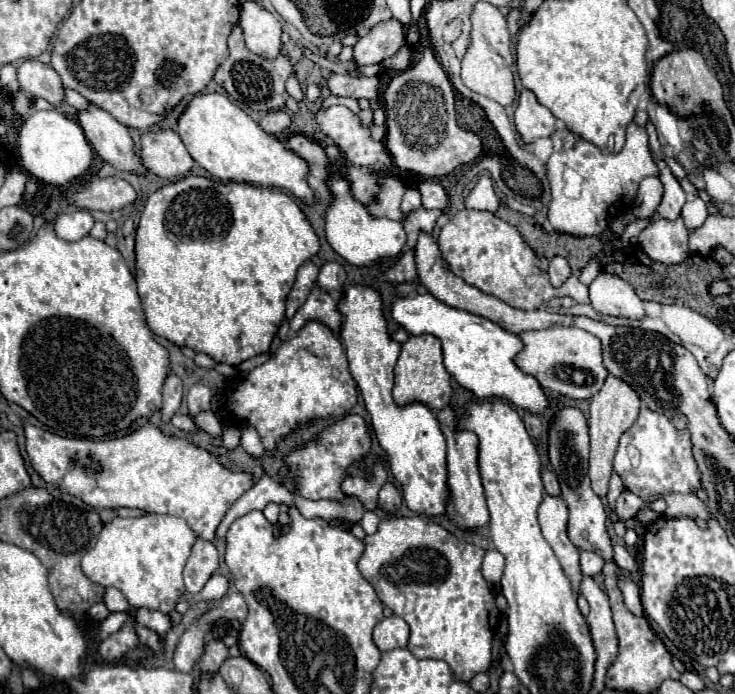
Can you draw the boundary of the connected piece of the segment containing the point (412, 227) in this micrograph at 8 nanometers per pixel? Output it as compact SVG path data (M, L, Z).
M414 209L408 213L408 225L406 225L406 233L408 233L408 243L406 247L402 249L402 253L406 249L412 249L416 245L416 239L418 235L424 231L424 233L430 233L434 229L434 223L436 223L436 217L442 213L438 209Z

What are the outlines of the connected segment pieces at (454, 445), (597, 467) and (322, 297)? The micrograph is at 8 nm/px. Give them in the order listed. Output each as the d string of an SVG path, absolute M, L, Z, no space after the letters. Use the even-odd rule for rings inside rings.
M448 405L448 409L436 411L436 417L438 417L442 433L448 441L448 485L450 485L450 499L452 499L448 503L450 521L460 525L462 529L478 531L482 525L486 525L490 521L490 515L488 515L488 507L486 507L486 499L484 499L480 469L476 465L476 445L478 445L476 433L468 433L468 431L460 433L460 429L456 429L456 413L450 405Z
M608 375L602 389L592 397L590 419L588 419L588 427L590 427L590 469L588 469L588 477L592 481L592 489L598 497L606 497L606 493L608 493L608 483L610 483L610 475L612 475L612 457L616 455L618 439L636 421L638 411L640 411L640 403L642 401L640 401L638 393L626 381L620 381L618 377L612 377L612 375Z
M318 285L312 287L306 303L290 319L290 331L300 331L302 325L308 321L320 321L320 323L328 325L334 333L340 331L342 317L338 313L336 299L330 293L322 291Z

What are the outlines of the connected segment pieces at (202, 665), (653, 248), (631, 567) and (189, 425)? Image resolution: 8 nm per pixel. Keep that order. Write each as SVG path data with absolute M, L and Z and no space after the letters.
M212 639L204 645L204 653L198 661L198 669L200 671L218 671L218 667L222 665L222 661L228 657L228 647L218 641L218 639Z
M658 217L638 235L638 243L650 259L664 265L676 265L690 255L688 235L690 233L682 217L678 217L676 221Z
M618 543L614 545L614 561L616 561L618 567L622 567L622 569L626 569L630 573L636 573L638 571L638 565L636 565L634 557L626 551L624 545L618 545Z
M175 414L171 419L171 423L173 424L173 426L185 433L188 433L189 431L189 434L193 434L193 432L196 430L196 424L188 415Z

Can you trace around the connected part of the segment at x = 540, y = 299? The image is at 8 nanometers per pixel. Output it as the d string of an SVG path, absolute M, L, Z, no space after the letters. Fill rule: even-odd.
M458 211L440 231L438 247L444 263L452 273L460 275L468 285L502 299L504 303L518 309L536 309L552 297L572 297L576 303L584 305L588 301L588 287L578 281L576 275L564 285L554 289L548 275L538 269L538 259L530 247L522 241L516 227L498 219L490 211Z

